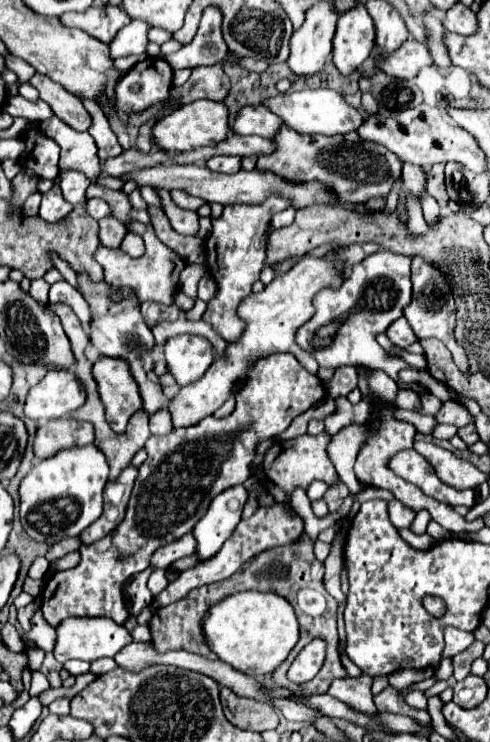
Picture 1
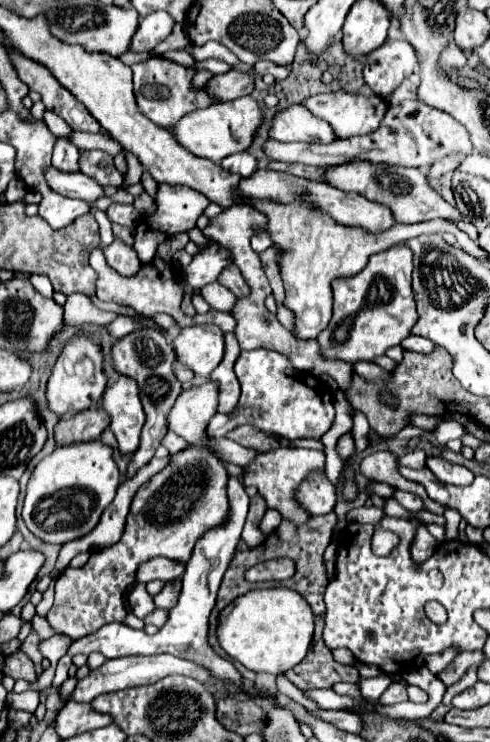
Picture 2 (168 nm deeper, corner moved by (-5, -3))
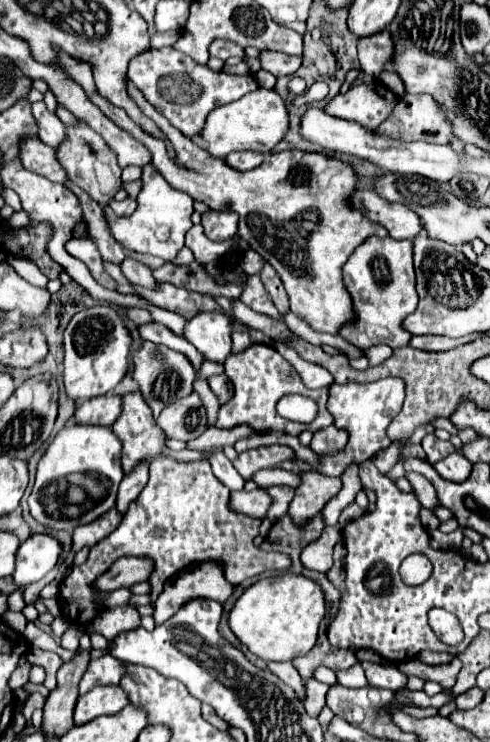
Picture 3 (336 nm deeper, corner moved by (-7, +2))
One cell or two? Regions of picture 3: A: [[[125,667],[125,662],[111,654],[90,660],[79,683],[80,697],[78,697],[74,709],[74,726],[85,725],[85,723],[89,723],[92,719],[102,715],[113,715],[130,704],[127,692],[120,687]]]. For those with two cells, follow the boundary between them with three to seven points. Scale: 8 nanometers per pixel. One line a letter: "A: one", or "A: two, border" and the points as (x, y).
A: two, border (119, 685), (101, 683), (93, 686), (80, 696)

